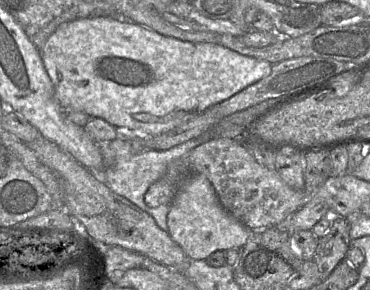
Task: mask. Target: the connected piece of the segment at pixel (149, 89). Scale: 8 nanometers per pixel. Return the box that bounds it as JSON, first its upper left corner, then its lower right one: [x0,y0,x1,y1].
[40,17,273,135]

